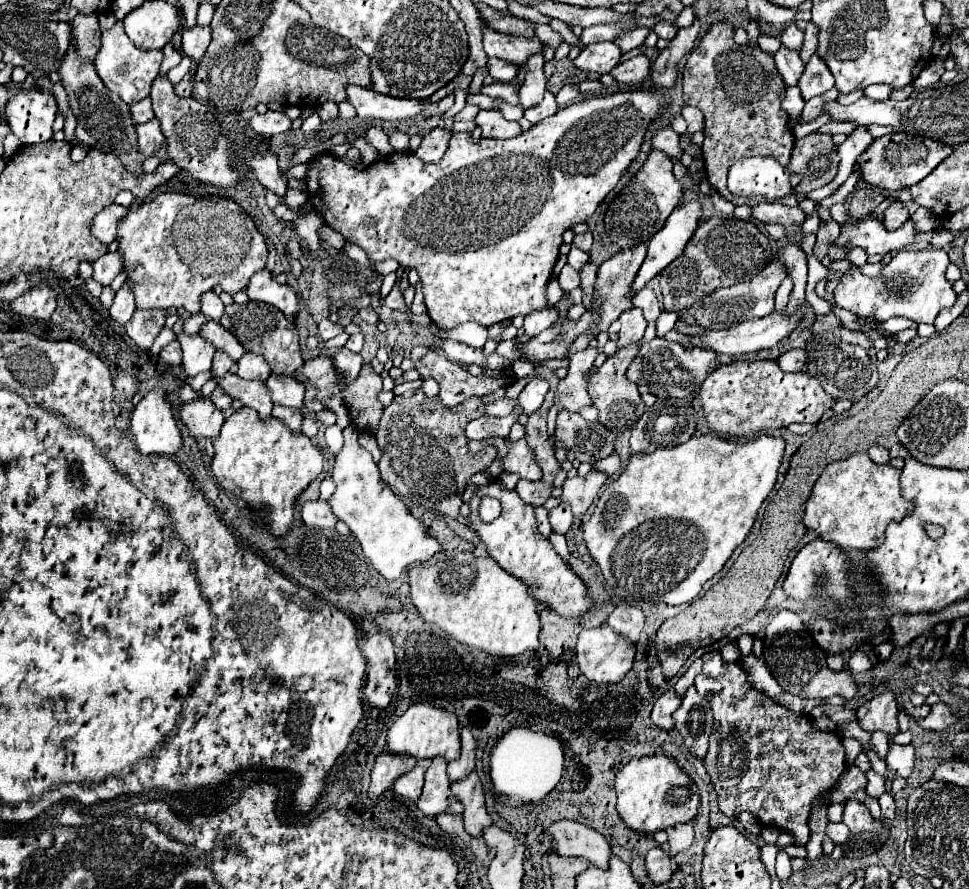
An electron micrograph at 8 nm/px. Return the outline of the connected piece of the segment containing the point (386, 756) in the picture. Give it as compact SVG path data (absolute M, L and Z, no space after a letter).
M380 752L376 756L374 768L372 768L372 782L370 782L370 790L368 796L374 800L378 796L382 796L392 782L400 776L406 774L408 770L412 770L412 766L416 764L416 758L412 758L410 754L392 754L392 752Z

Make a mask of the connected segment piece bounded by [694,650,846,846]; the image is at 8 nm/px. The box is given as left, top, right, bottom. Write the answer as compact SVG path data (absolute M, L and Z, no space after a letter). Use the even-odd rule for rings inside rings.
M720 650L706 652L702 662L694 686L698 694L706 696L714 712L714 730L704 766L718 792L722 814L738 816L744 810L752 812L754 786L758 788L758 814L754 816L766 826L790 832L794 844L804 846L810 838L808 814L814 798L830 790L846 770L840 736L836 732L816 730L808 716L788 710L752 688L740 662L724 662ZM732 740L736 740L736 748L742 750L734 750ZM736 752L742 752L742 758L736 758Z

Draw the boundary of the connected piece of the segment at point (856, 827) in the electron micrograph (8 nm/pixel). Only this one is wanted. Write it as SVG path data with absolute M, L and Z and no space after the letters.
M848 800L844 806L844 824L850 828L848 842L842 844L846 858L862 858L880 850L888 838L890 828L882 820L872 818L868 808L858 800Z

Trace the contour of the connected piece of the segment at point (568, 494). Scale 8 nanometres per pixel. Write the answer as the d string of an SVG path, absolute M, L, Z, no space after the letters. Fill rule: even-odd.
M590 470L588 476L574 476L574 478L566 478L562 484L562 502L568 502L574 516L586 514L586 510L592 506L596 494L600 492L600 488L604 486L604 482L608 480L608 476L604 472L598 470Z

